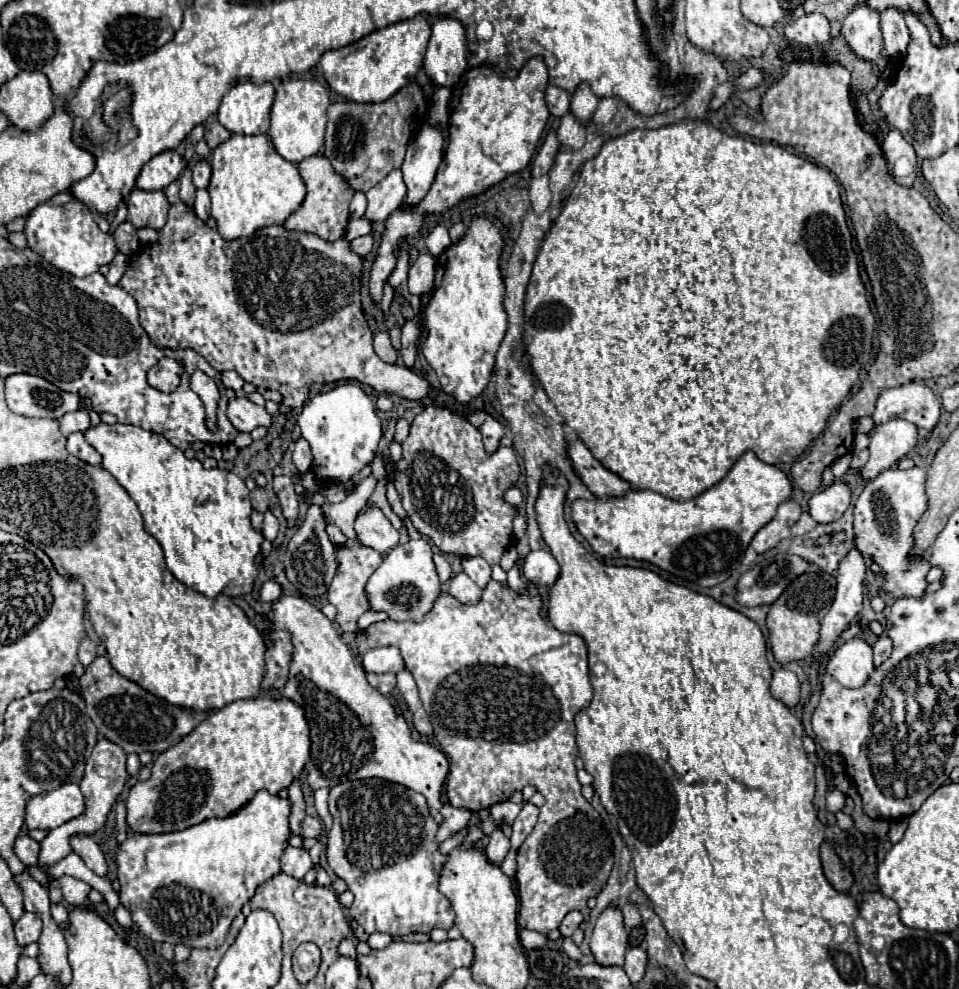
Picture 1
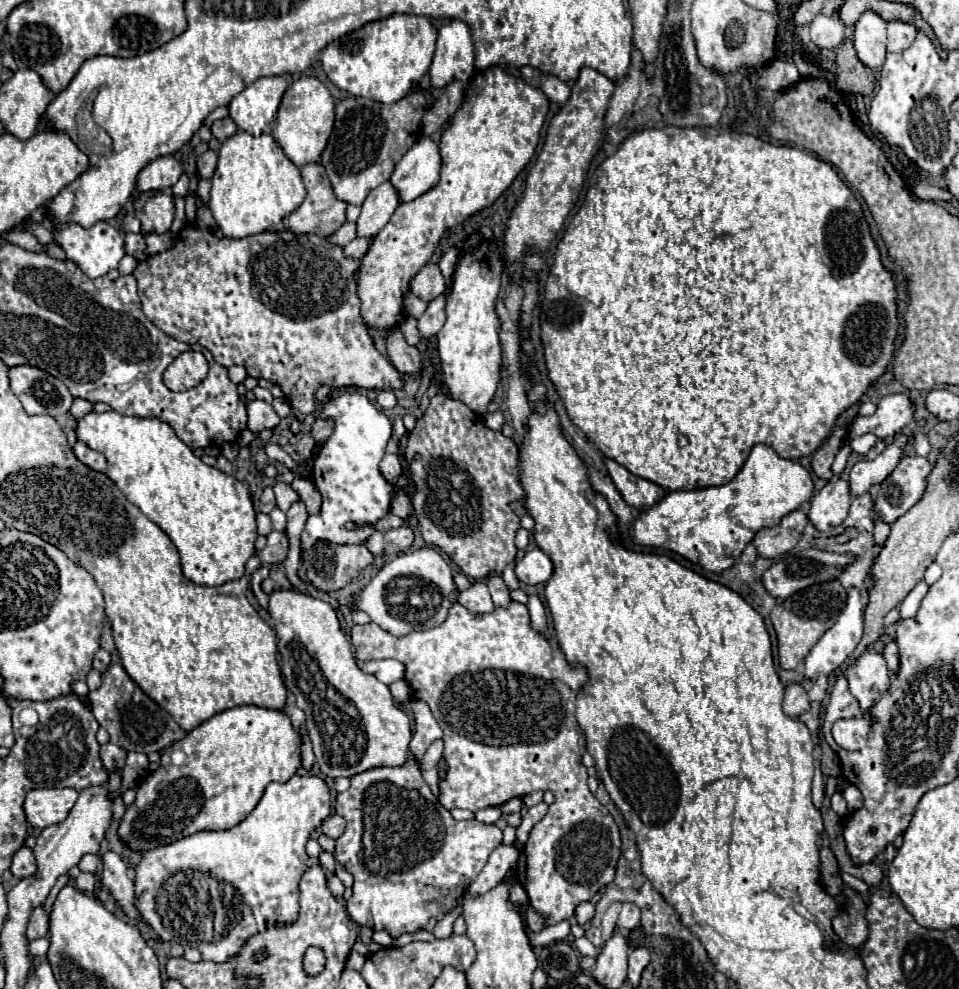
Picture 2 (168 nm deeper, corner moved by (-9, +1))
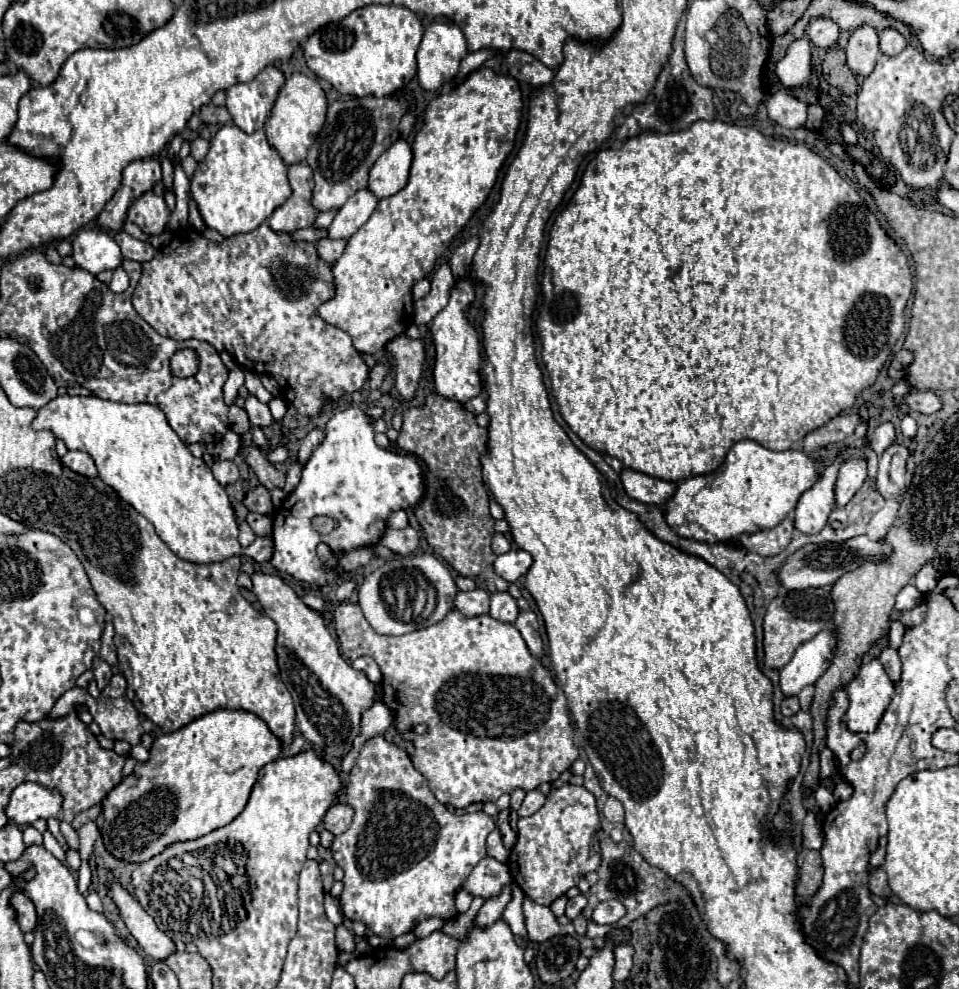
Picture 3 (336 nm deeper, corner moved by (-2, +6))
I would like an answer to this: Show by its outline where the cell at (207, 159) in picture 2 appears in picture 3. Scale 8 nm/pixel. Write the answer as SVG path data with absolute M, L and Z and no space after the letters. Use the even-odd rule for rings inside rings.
M198 136L198 138L192 142L192 156L200 162L200 160L206 156L208 146L210 146L210 144L208 144L208 140L204 140L204 138L200 138L200 136Z

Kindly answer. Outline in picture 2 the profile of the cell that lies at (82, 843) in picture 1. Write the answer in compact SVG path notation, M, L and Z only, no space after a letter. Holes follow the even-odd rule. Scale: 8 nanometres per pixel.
M105 851L101 855L101 861L103 861L103 875L101 875L103 885L111 891L111 895L117 899L117 903L129 917L139 917L139 911L133 905L133 881L127 875L123 859L113 851Z

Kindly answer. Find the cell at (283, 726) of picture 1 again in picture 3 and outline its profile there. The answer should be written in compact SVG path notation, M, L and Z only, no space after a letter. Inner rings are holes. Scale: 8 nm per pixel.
M214 710L176 732L158 736L150 748L150 758L136 762L132 774L112 788L102 802L104 822L100 834L106 850L118 860L140 864L158 856L174 842L196 840L230 824L244 810L258 770L276 760L280 752L282 744L268 726L256 714L244 710Z

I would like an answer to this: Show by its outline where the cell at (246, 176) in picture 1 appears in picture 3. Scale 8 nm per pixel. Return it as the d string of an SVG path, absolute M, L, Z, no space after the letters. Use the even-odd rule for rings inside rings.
M228 122L210 140L206 158L198 162L190 180L192 202L198 206L206 226L218 230L222 236L230 238L234 234L252 232L292 194L286 172L288 166L268 144L264 130L246 134L236 124Z

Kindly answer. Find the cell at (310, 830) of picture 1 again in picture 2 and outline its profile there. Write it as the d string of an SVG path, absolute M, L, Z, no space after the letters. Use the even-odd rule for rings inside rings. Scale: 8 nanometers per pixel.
M329 815L323 823L321 823L321 833L323 835L327 835L327 837L331 837L331 839L337 839L341 833L343 833L343 829L345 829L345 821L343 821L343 817L339 817L339 815Z

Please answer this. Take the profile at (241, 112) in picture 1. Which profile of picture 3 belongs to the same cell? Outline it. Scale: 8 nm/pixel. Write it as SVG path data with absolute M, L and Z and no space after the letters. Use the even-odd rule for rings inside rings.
M266 66L252 82L230 86L226 92L226 108L234 124L248 134L262 130L282 84L284 74L276 66Z

